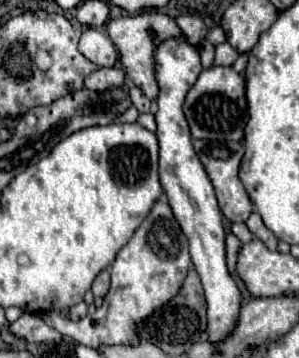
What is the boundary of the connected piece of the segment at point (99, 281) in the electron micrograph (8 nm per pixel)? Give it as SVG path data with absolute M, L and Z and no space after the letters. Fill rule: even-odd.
M104 269L104 271L94 279L94 283L92 283L92 293L104 297L104 295L108 293L108 289L110 289L110 271Z

